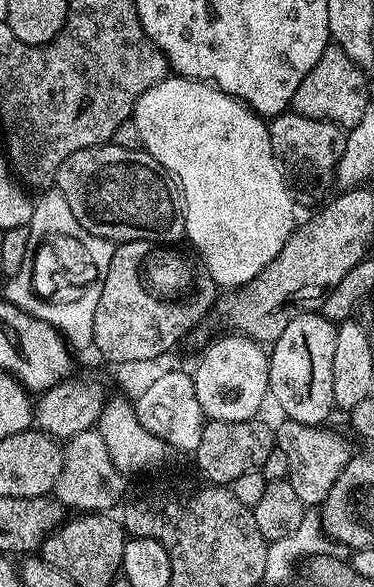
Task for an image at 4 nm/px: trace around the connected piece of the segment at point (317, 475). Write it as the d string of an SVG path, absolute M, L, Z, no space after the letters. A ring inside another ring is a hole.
M281 420L275 426L276 449L281 450L283 456L287 456L287 481L291 488L295 488L295 493L299 495L299 500L303 500L306 508L320 507L327 492L331 492L331 484L339 480L339 472L343 472L351 457L351 450L325 429L324 425L308 426L288 420Z

